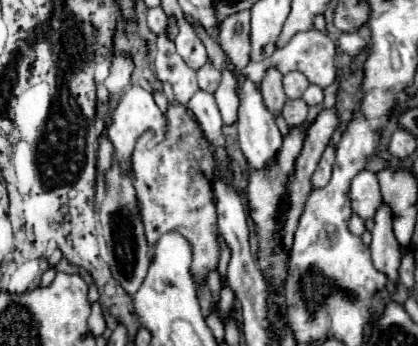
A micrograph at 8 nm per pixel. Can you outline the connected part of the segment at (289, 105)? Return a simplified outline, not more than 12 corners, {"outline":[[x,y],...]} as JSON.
{"outline":[[302,98],[286,100],[282,114],[288,126],[302,124],[308,104]]}

